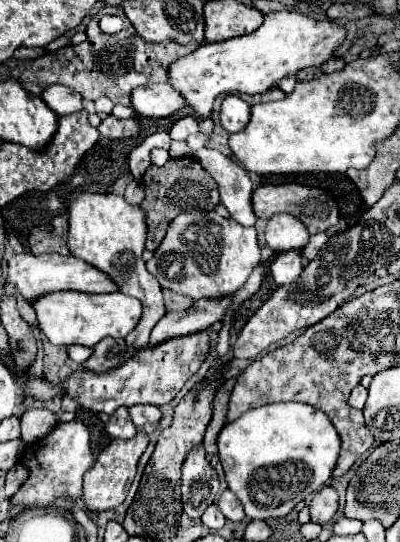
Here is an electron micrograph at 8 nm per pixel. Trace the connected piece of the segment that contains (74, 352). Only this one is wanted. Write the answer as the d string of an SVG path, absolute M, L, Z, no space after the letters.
M76 345L76 347L66 347L66 353L68 353L68 357L74 359L76 363L84 363L84 361L92 355L92 349L90 349L90 347L80 347L80 345Z

